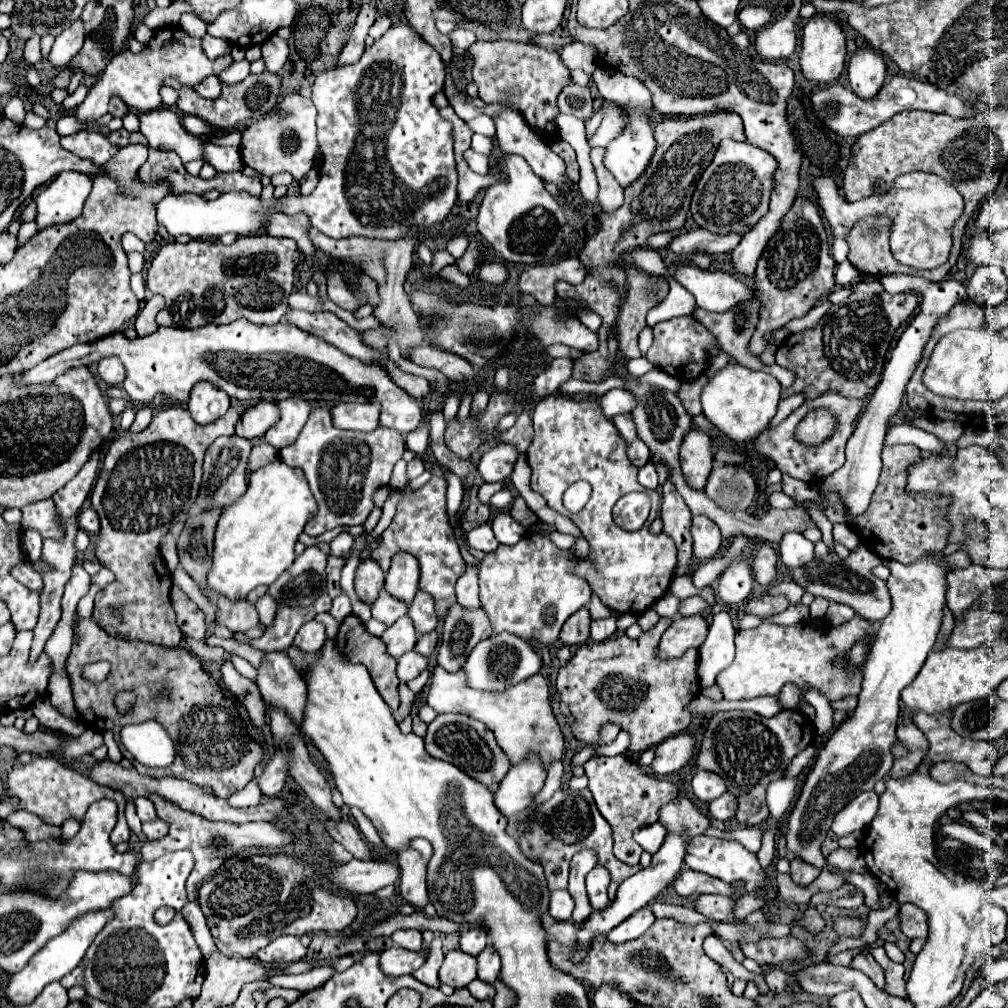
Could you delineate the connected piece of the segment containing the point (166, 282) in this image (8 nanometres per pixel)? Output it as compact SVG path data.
M270 234L238 236L230 246L206 240L164 244L146 272L148 288L166 300L164 310L158 314L158 324L198 328L202 324L220 326L238 318L248 318L256 324L276 324L288 310L298 260L300 250L294 240Z

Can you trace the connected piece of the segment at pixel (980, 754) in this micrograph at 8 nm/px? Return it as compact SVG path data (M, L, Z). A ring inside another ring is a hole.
M916 712L912 716L912 722L928 738L928 750L926 750L926 756L922 758L922 764L936 764L936 762L944 762L944 760L954 760L954 762L964 762L976 774L990 776L992 766L1002 758L1002 754L990 742L968 740L968 738L962 738L960 734L956 734L950 726L952 712L942 712L942 714L936 714L936 716L928 716L926 712Z

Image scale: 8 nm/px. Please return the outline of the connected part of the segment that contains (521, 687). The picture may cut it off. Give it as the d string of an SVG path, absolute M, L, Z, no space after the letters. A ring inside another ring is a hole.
M436 666L426 704L432 706L438 714L466 714L486 724L494 732L498 746L510 758L510 764L520 764L528 758L530 752L536 752L542 760L542 766L548 770L552 762L560 760L564 754L562 732L556 722L556 716L552 714L550 700L548 700L548 682L542 674L530 676L528 680L512 686L508 692L488 694L488 692L468 688L464 684L462 670L446 672L444 668Z

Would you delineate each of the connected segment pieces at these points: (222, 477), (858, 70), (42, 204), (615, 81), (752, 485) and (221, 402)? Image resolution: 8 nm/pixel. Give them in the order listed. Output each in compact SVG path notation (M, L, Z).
M224 436L218 438L204 456L204 478L200 486L200 496L196 500L198 508L214 508L214 506L230 506L236 498L240 498L248 488L248 458L252 452L252 442L240 436Z
M864 44L858 52L852 54L848 62L848 80L852 90L858 96L872 96L882 88L886 78L886 64L878 50L874 50L870 44Z
M60 172L38 196L38 228L64 224L80 216L92 190L92 180L82 172Z
M598 68L592 74L592 80L600 92L602 98L608 102L620 106L628 114L628 126L620 136L616 136L608 146L606 146L606 156L604 156L604 166L614 174L614 178L620 182L620 186L628 186L644 168L648 166L648 160L652 158L652 152L656 148L656 138L654 138L654 126L650 122L650 112L652 112L652 92L644 86L644 82L636 76L626 76L616 70L606 70Z
M716 466L704 492L724 510L748 510L756 498L756 480L744 466Z
M200 382L192 388L188 400L188 412L198 424L208 424L218 420L230 408L228 394L212 382Z

